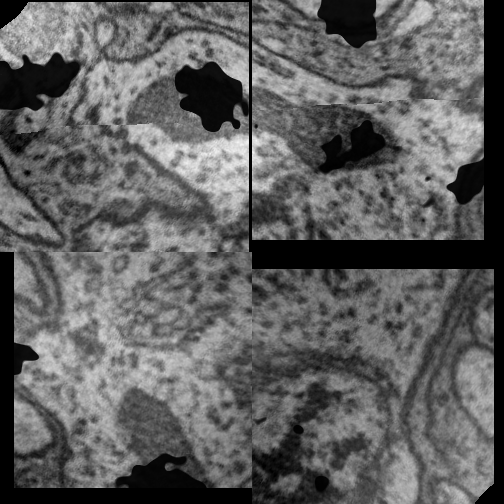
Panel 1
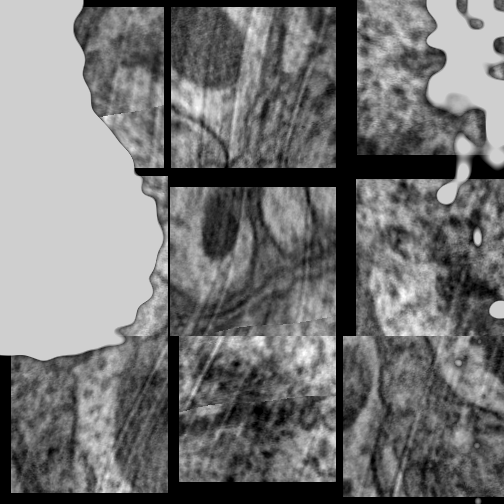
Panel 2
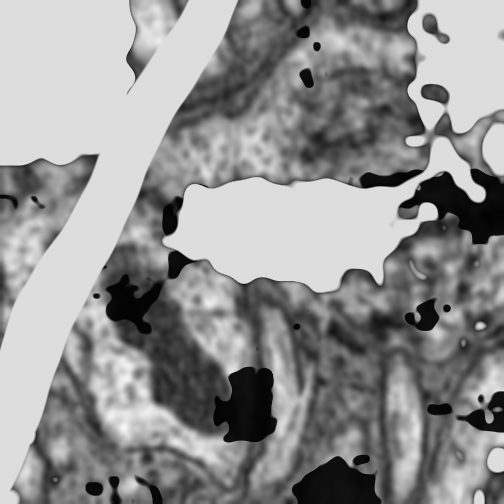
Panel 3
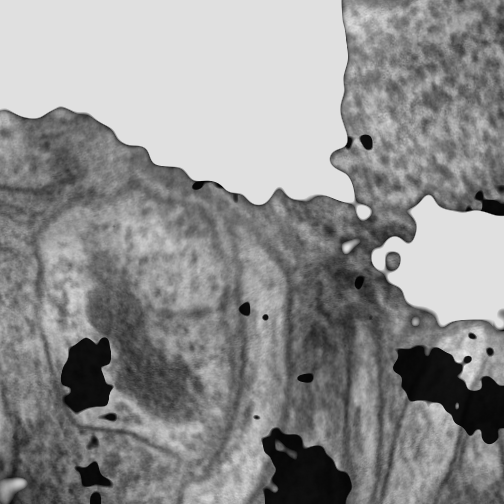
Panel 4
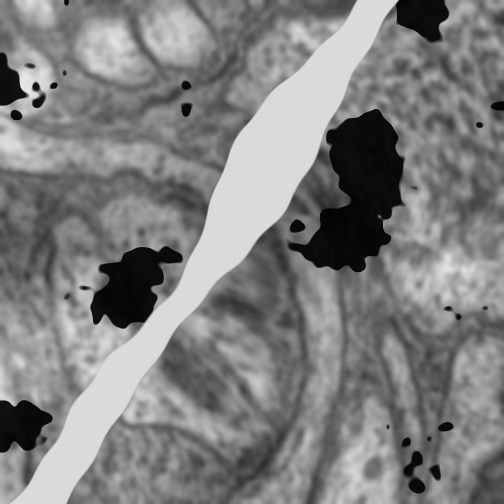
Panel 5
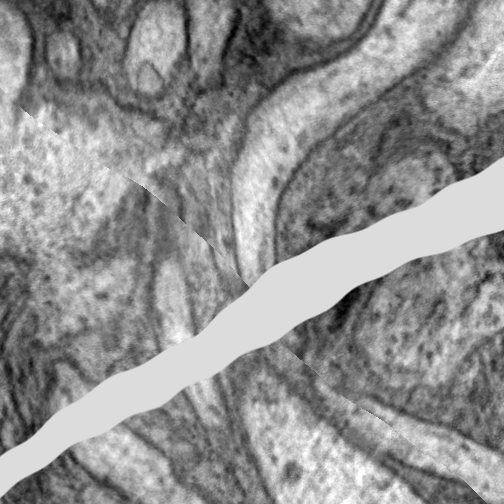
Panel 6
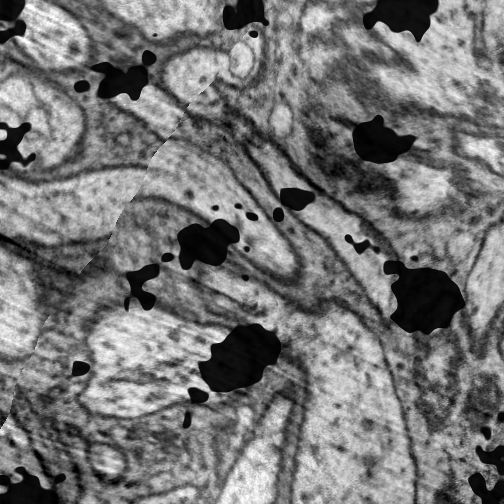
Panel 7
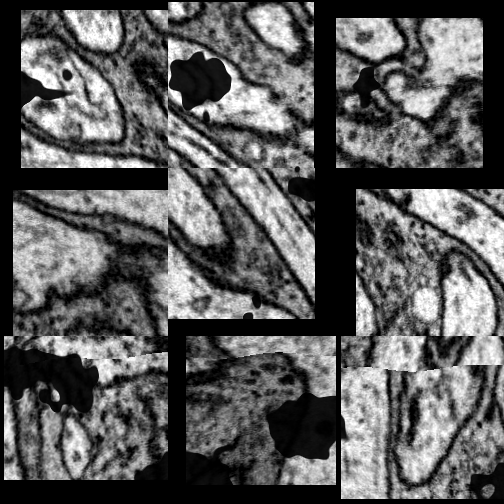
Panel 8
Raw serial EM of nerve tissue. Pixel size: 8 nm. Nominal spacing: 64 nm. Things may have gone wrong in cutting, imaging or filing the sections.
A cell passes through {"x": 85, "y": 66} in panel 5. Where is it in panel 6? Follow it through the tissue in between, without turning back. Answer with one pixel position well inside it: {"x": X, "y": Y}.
{"x": 210, "y": 12}

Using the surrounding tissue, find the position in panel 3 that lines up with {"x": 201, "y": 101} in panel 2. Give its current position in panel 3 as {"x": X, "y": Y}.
{"x": 201, "y": 446}

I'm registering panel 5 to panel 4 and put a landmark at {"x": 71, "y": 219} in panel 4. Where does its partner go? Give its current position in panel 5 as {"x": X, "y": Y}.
{"x": 77, "y": 199}

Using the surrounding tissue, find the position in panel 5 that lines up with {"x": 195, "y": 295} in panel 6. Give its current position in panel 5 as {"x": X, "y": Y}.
{"x": 366, "y": 326}

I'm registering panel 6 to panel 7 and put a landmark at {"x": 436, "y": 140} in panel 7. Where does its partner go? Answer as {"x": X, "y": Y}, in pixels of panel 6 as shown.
{"x": 30, "y": 250}

